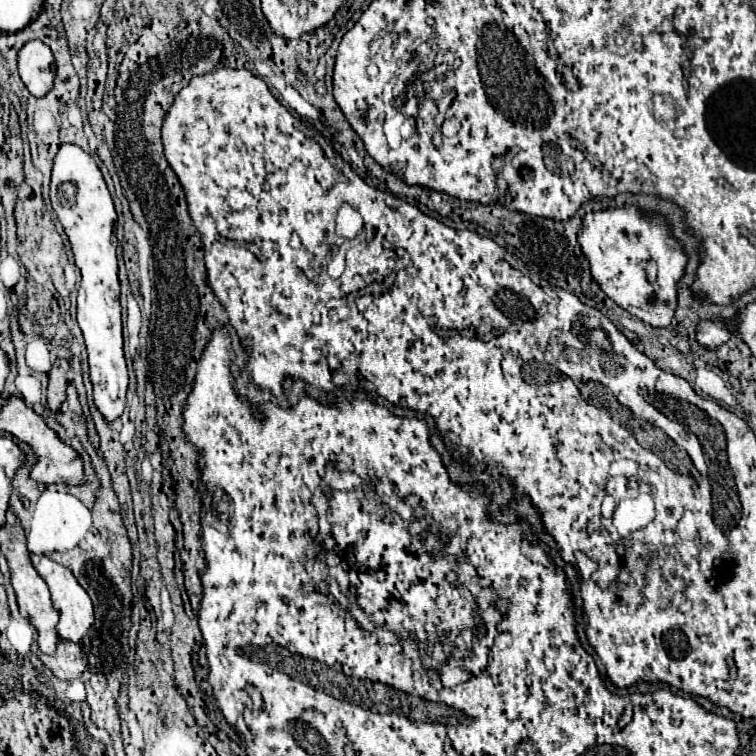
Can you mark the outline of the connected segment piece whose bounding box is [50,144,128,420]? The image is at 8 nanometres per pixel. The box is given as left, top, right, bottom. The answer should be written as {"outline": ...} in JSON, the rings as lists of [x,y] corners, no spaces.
{"outline":[[[62,144],[54,168],[52,168],[52,182],[50,182],[50,198],[52,208],[58,220],[64,226],[64,232],[72,244],[76,266],[82,272],[82,284],[78,290],[78,324],[84,334],[84,342],[88,348],[88,362],[90,362],[90,380],[94,384],[94,402],[98,410],[106,416],[106,420],[114,420],[122,414],[126,404],[126,390],[128,390],[128,368],[122,350],[122,306],[118,302],[120,296],[120,280],[118,280],[118,260],[116,260],[116,238],[114,238],[114,224],[116,224],[116,210],[104,176],[94,162],[94,158],[76,144]]]}

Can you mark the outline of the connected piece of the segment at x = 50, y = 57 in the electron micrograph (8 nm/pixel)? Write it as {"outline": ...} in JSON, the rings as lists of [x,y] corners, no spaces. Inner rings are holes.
{"outline":[[[30,40],[18,52],[18,72],[32,96],[46,96],[54,86],[54,54],[50,46]]]}

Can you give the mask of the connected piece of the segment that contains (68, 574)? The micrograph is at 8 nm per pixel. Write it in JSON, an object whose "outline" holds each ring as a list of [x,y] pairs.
{"outline":[[[34,554],[32,564],[38,570],[38,574],[44,578],[44,582],[48,584],[52,602],[60,610],[60,622],[56,626],[58,636],[64,640],[70,640],[70,642],[80,642],[86,636],[86,630],[90,630],[90,626],[94,624],[94,606],[90,602],[90,596],[86,594],[86,590],[82,590],[82,586],[78,584],[78,580],[74,578],[70,568],[46,558],[44,554]]]}

